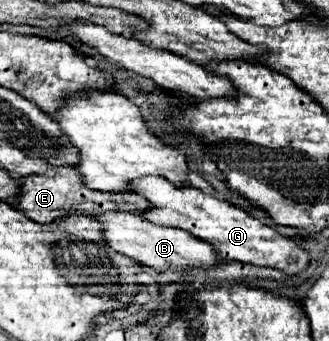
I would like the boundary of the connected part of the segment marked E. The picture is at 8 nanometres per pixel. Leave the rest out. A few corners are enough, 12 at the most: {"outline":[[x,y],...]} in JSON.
{"outline":[[76,168],[22,178],[16,208],[50,224],[144,212],[140,194],[90,190]]}

